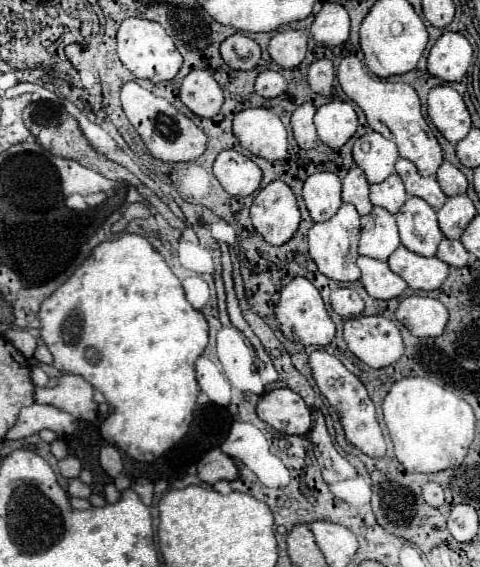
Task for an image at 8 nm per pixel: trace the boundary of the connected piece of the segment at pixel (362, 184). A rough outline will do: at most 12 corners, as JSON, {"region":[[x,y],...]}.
{"region":[[352,168],[342,180],[342,202],[360,216],[374,208],[364,170]]}

